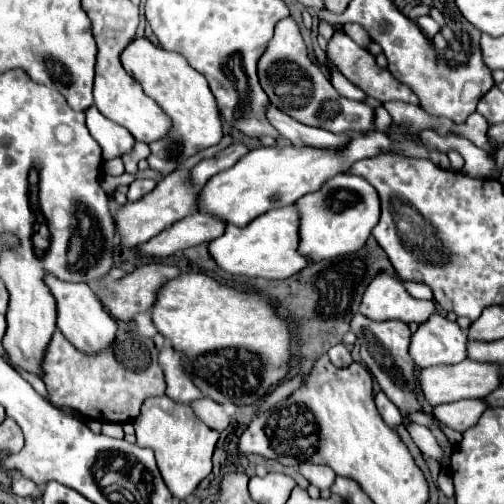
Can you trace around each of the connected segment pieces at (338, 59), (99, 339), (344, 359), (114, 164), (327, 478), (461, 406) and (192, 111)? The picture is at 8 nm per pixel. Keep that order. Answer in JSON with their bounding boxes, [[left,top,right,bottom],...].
[[327,32,419,104],[45,274,117,354],[329,344,353,366],[104,158,125,176],[299,462,335,490],[433,400,485,432],[121,38,223,176]]

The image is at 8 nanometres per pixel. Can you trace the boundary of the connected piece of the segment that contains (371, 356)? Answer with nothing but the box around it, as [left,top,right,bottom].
[351,314,421,424]

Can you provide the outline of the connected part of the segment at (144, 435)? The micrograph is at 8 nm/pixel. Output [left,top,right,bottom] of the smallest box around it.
[133,396,219,500]

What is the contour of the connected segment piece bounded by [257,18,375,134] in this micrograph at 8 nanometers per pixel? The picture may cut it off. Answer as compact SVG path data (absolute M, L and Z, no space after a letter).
M291 18L277 22L275 36L271 38L267 50L261 54L257 62L257 72L259 72L261 88L269 96L271 104L283 110L285 114L289 114L291 118L299 120L301 124L317 126L335 134L375 130L375 110L365 102L343 98L333 88L329 78L323 74L323 70L309 58L299 26Z

